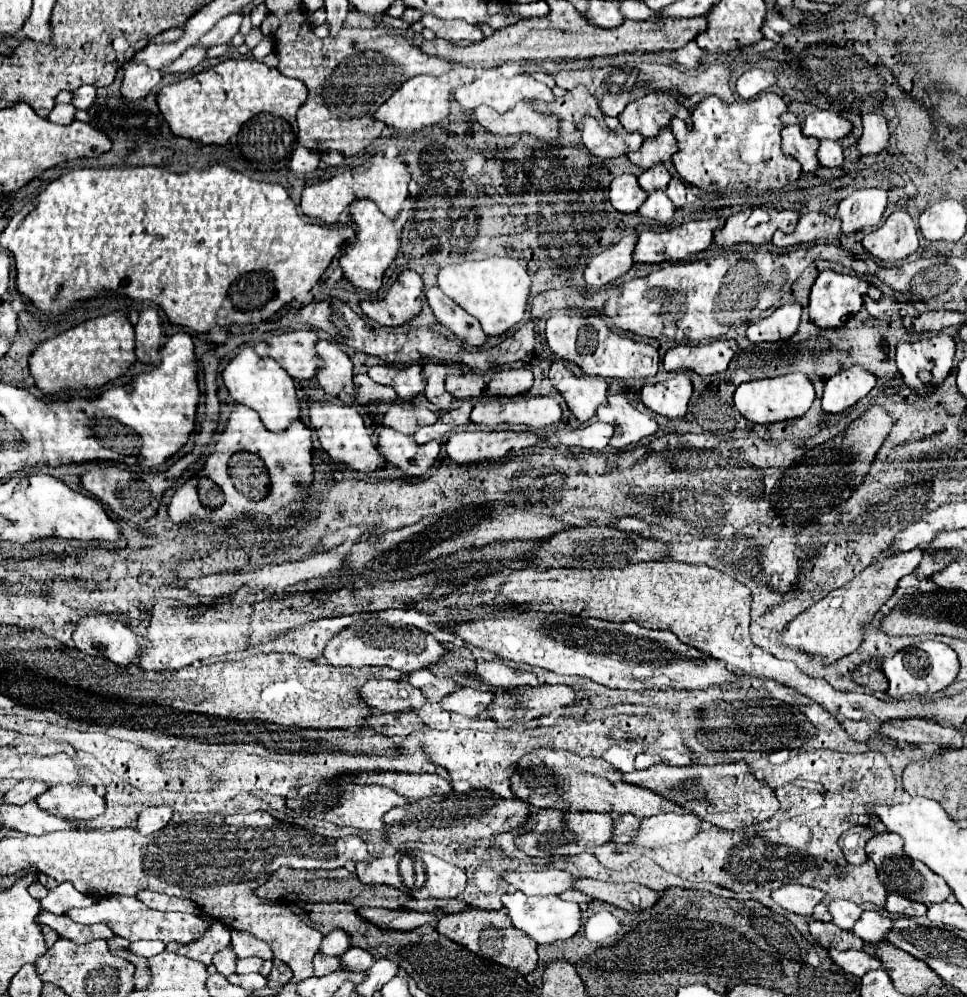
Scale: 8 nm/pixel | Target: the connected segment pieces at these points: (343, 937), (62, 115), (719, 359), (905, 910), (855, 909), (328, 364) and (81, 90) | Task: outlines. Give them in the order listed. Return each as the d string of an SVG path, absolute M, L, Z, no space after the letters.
M334 929L328 935L324 935L324 939L318 947L318 953L328 955L328 957L340 957L348 947L350 947L348 935L342 929Z
M56 105L56 107L50 111L48 119L50 119L52 123L58 123L58 125L68 125L68 123L74 121L74 113L76 113L76 109L74 109L72 105Z
M714 339L708 343L678 343L664 355L664 369L692 369L698 375L712 375L724 371L738 351L734 339Z
M890 893L886 897L886 909L890 913L896 913L896 915L908 915L908 917L918 917L918 915L924 915L926 913L926 905L922 903L916 903L916 901L910 901L902 895L896 895L896 893Z
M824 899L828 909L830 909L830 915L832 915L832 921L840 927L840 929L852 929L854 927L854 921L860 917L862 909L848 901L848 899Z
M318 339L316 351L324 361L324 367L316 373L320 387L332 397L336 397L342 389L352 393L352 361L348 355L328 339Z
M82 85L74 91L74 99L72 105L76 109L88 109L92 105L92 101L96 99L96 87L94 85Z

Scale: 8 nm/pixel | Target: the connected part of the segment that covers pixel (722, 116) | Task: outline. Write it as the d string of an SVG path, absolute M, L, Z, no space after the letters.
M764 93L756 99L734 103L706 95L692 111L692 127L676 117L670 121L670 129L678 141L678 151L672 159L678 175L704 191L780 189L796 181L802 167L780 149L780 129L784 125L778 117L784 111L788 111L788 107L776 93Z

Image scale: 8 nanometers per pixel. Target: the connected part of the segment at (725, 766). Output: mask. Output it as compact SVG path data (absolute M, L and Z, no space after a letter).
M740 761L736 763L718 763L718 765L654 765L644 771L624 773L626 783L634 783L646 789L654 789L662 797L678 803L686 811L700 815L700 819L710 821L722 829L740 829L754 823L760 823L772 817L778 809L774 791L756 779L754 773Z

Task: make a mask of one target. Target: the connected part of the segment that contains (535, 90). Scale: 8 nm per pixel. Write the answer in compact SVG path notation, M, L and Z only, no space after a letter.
M488 69L488 75L454 89L454 99L464 109L474 109L478 105L488 105L498 113L508 111L516 101L554 101L554 93L544 83L538 83L526 73L512 77L502 75L498 69Z

